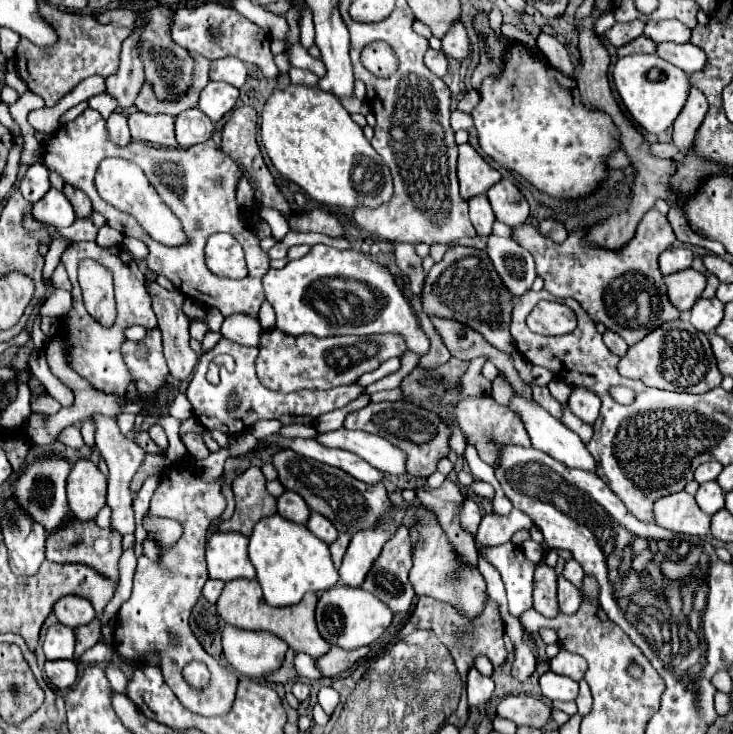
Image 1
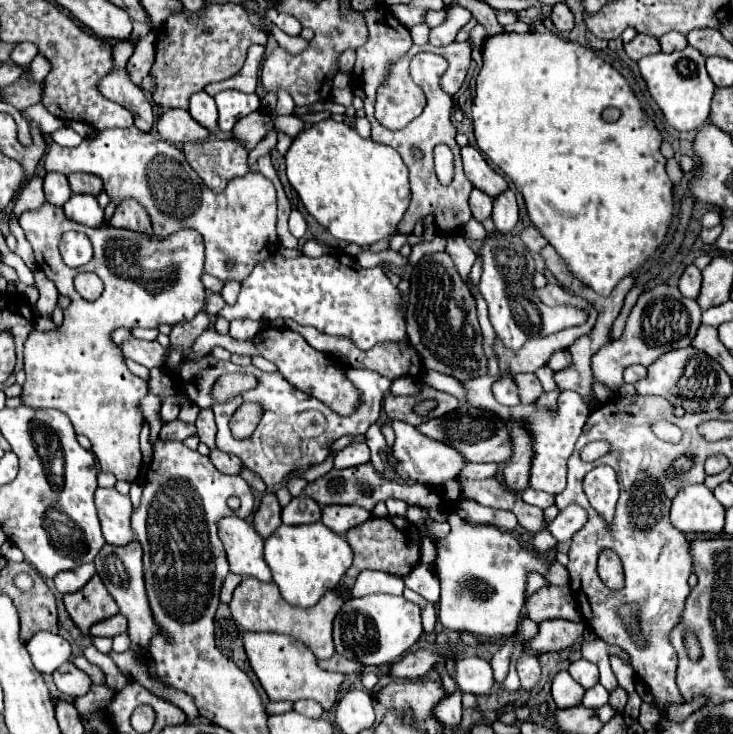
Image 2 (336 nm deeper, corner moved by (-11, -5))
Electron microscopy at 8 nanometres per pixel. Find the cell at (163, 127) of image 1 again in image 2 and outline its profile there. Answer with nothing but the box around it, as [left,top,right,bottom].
[157,109,211,145]

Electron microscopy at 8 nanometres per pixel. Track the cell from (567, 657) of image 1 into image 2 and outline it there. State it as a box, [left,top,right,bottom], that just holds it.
[569,659,599,689]

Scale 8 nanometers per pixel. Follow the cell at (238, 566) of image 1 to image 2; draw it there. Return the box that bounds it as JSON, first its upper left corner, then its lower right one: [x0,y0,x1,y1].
[219,515,271,581]

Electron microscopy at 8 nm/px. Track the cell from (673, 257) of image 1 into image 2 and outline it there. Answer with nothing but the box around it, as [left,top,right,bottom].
[679,265,701,299]

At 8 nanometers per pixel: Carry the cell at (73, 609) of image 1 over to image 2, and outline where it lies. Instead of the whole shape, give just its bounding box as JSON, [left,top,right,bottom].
[91,613,127,637]

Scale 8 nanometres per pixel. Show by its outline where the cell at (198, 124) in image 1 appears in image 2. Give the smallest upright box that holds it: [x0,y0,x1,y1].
[189,91,217,129]

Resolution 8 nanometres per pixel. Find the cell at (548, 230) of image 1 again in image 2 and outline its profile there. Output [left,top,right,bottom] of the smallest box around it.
[519,225,547,253]

